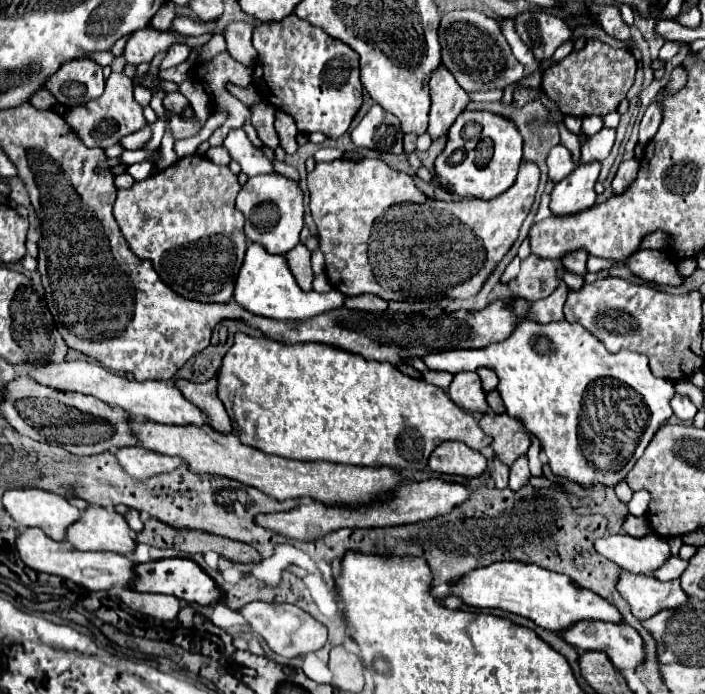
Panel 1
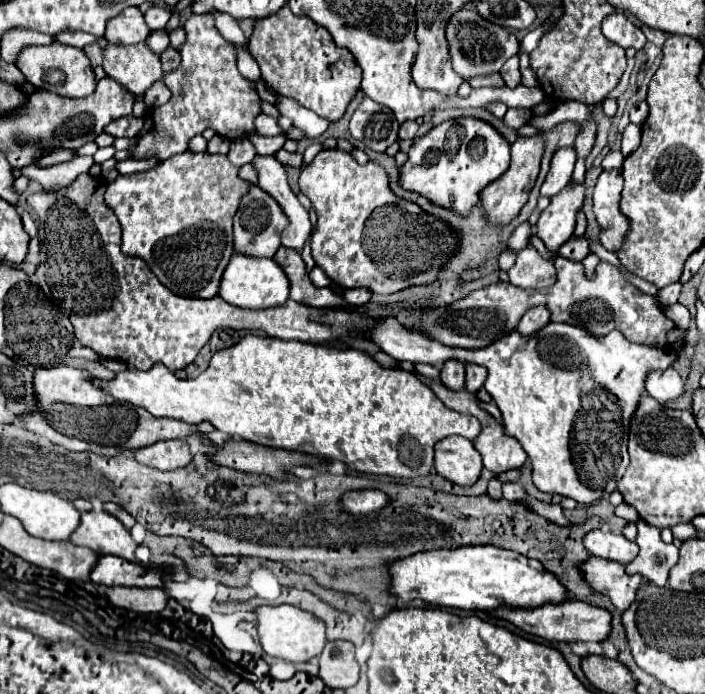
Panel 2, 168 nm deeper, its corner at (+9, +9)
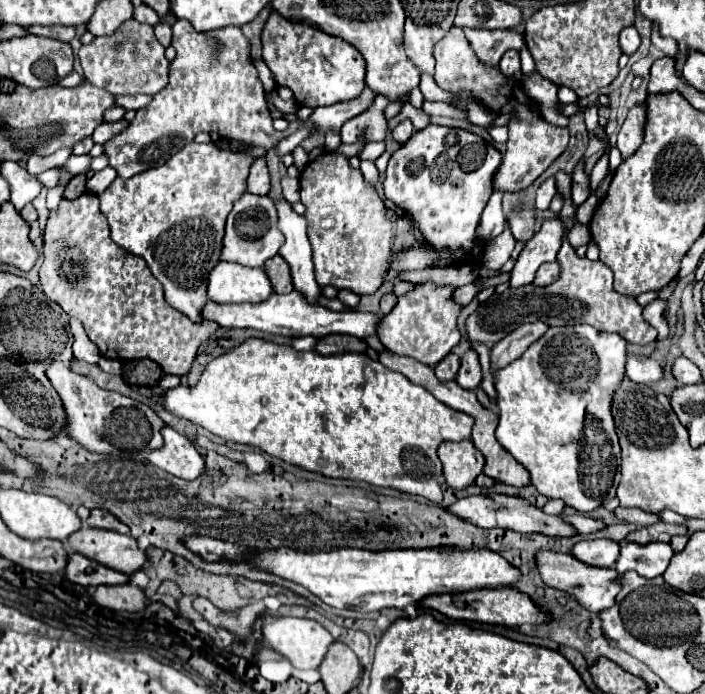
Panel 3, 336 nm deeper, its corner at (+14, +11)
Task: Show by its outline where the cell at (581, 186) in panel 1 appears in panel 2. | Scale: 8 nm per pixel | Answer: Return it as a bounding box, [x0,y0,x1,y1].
[537,182,585,254]

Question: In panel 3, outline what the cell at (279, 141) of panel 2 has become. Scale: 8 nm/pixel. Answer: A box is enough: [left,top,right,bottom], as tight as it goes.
[246,158,270,196]

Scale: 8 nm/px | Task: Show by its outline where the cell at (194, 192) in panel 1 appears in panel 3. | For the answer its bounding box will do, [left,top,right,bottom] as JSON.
[100,142,256,324]

